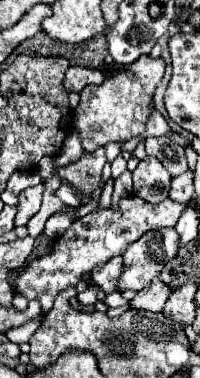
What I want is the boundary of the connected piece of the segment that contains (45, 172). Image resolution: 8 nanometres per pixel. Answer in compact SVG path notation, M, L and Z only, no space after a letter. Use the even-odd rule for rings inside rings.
M43 157L43 161L39 161L39 169L37 169L41 179L47 181L47 177L51 177L53 171L55 171L55 157Z

